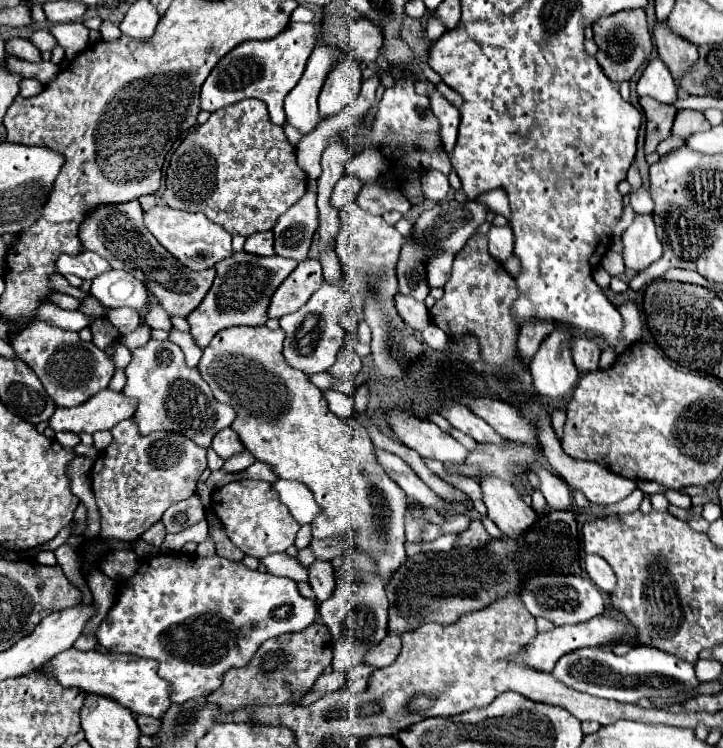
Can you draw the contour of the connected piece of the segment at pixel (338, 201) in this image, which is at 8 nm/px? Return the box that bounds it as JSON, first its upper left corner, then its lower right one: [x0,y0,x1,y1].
[330,173,364,209]

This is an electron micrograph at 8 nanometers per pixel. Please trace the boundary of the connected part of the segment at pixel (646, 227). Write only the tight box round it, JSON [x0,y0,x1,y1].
[622,215,662,271]

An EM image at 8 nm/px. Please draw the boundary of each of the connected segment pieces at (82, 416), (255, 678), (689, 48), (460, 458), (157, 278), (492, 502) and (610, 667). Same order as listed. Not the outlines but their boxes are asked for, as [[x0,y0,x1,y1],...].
[[48,389,136,435],[208,623,332,711],[654,23,698,81],[388,411,468,467],[78,201,216,317],[478,475,534,535],[552,645,700,703]]

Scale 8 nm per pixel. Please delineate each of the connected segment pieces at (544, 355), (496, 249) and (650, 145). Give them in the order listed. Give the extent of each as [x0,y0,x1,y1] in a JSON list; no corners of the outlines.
[[530,329,578,397],[488,225,512,263],[640,97,676,153]]

